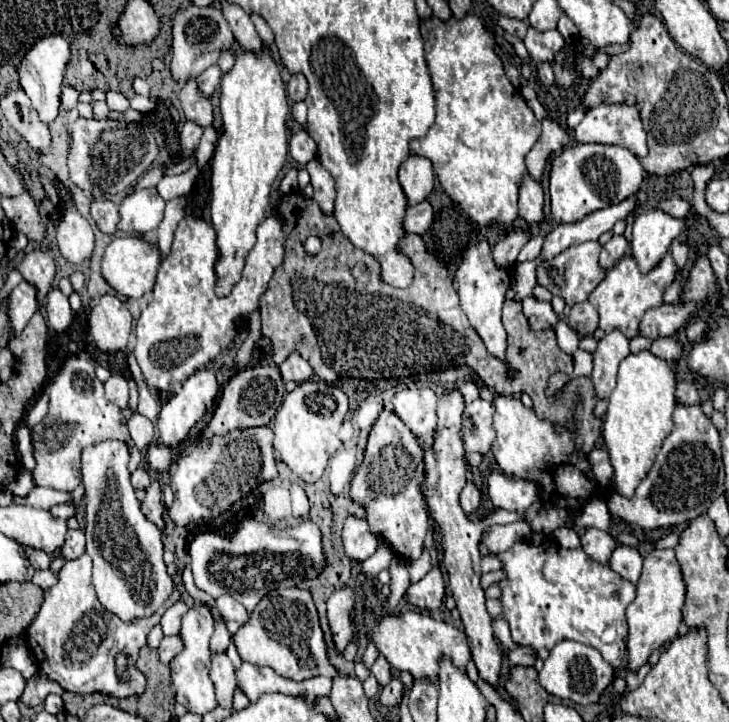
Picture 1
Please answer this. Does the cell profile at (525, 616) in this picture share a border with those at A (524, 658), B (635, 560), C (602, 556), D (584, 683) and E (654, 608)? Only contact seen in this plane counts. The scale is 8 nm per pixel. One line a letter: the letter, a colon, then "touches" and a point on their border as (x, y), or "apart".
A: touches (528, 645)
B: touches (620, 575)
C: touches (592, 558)
D: touches (586, 645)
E: touches (628, 626)

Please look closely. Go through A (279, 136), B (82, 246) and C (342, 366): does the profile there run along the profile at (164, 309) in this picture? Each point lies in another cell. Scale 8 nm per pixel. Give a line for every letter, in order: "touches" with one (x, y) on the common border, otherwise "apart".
A: touches (244, 260)
B: apart
C: touches (284, 256)

